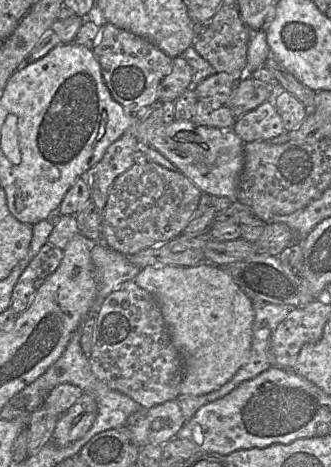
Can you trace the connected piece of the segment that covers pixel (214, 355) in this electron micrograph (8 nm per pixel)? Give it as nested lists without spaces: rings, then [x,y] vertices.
[[[212,264],[193,267],[147,266],[133,280],[157,300],[172,342],[183,362],[180,393],[198,396],[219,389],[246,363],[251,351],[255,311],[251,299],[224,269]]]

